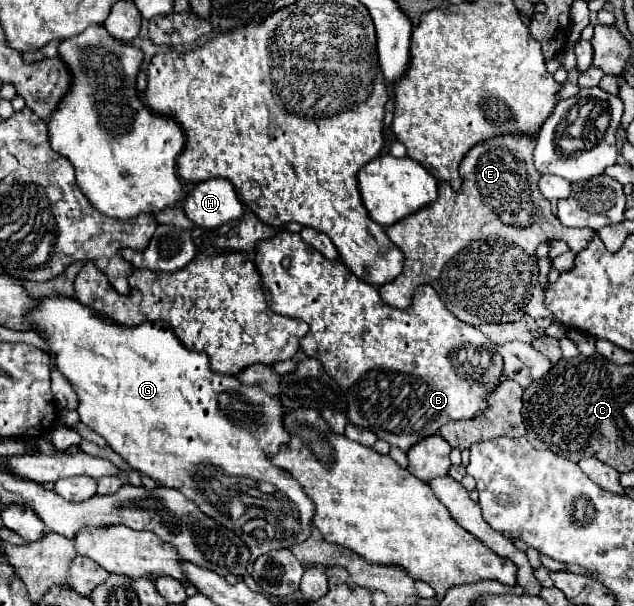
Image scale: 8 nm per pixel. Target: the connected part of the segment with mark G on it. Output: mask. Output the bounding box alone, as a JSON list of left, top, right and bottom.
[31,297,313,561]

